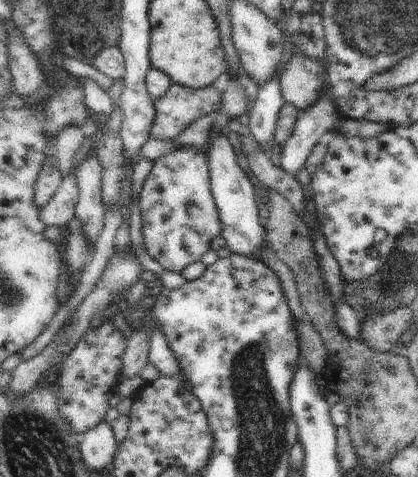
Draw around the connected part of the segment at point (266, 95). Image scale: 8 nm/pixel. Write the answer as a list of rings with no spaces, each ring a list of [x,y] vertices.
[[[280,75],[261,85],[257,100],[248,106],[251,111],[249,127],[265,152],[275,148],[278,123],[285,104],[288,104],[288,100],[284,96]]]

